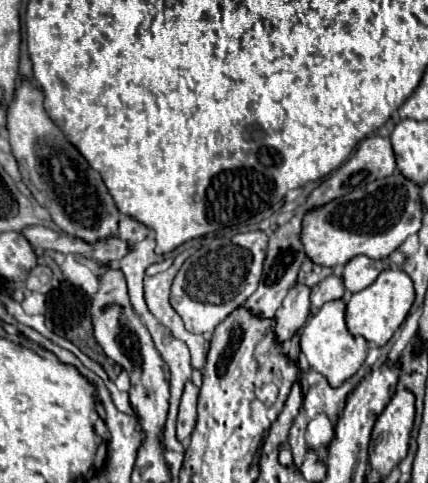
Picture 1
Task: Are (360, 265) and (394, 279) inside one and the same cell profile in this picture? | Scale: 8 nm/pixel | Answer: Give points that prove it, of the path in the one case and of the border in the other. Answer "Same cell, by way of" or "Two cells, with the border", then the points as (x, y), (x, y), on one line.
Two cells, with the border (347, 294), (360, 292), (361, 290), (363, 290), (363, 288), (371, 286), (371, 284), (375, 282), (376, 277), (379, 276), (379, 274), (384, 270)

